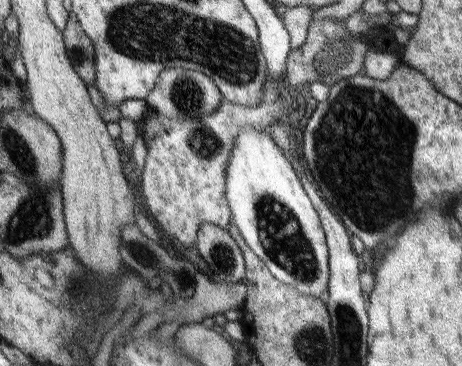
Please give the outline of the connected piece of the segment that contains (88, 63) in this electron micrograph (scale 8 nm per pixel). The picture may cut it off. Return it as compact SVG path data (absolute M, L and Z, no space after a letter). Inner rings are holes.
M72 12L63 32L63 41L74 70L86 84L94 84L94 80L96 80L94 45L92 45L92 39L86 35L84 29L80 26L80 21Z

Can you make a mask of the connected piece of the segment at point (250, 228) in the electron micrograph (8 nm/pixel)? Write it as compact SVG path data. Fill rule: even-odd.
M262 127L243 128L235 140L226 169L231 220L275 279L300 293L325 299L330 280L329 248L318 213L293 166Z

